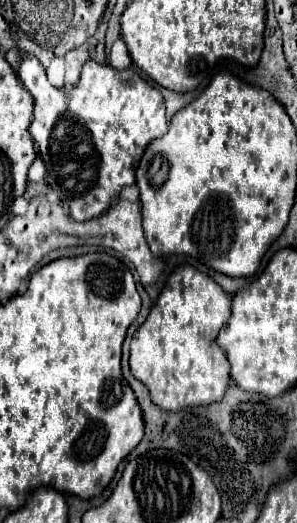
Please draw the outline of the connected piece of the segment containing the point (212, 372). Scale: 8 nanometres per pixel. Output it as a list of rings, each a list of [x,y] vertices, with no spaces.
[[[190,265],[176,269],[168,277],[162,293],[158,295],[158,301],[152,305],[150,315],[134,333],[130,345],[130,371],[150,389],[152,401],[164,411],[210,405],[224,397],[230,383],[230,363],[228,355],[216,345],[216,335],[222,325],[230,319],[230,303],[230,295],[224,293],[222,287],[210,275],[200,273]]]

